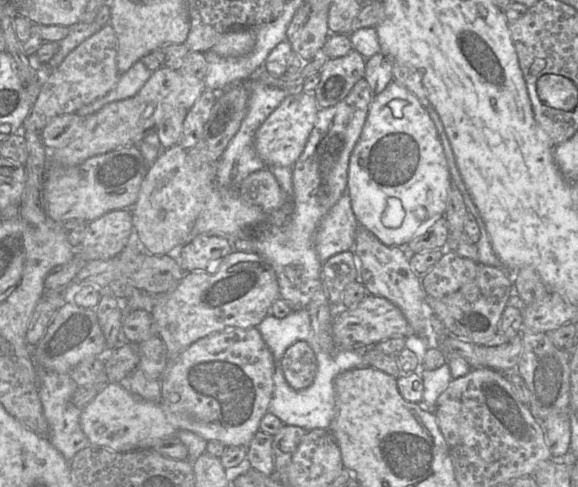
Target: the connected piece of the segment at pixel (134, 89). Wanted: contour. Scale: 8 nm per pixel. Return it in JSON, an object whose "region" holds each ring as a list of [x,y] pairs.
{"region":[[[141,60],[137,61],[126,73],[120,76],[116,86],[112,90],[105,96],[81,107],[76,111],[76,114],[86,117],[109,103],[135,96],[149,80],[152,73]]]}

